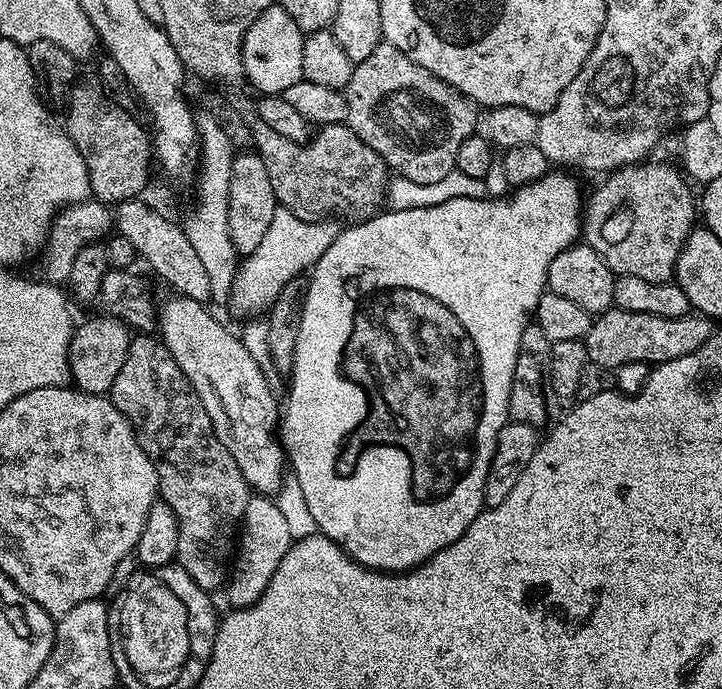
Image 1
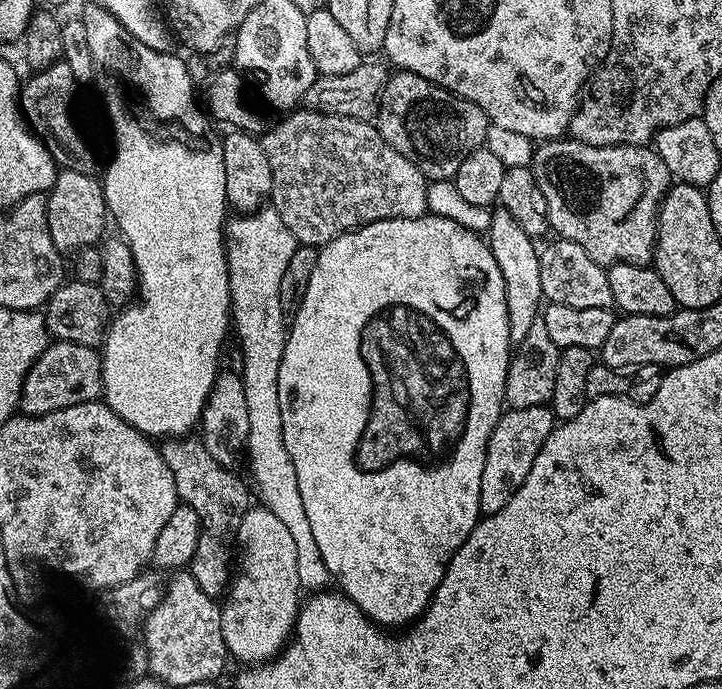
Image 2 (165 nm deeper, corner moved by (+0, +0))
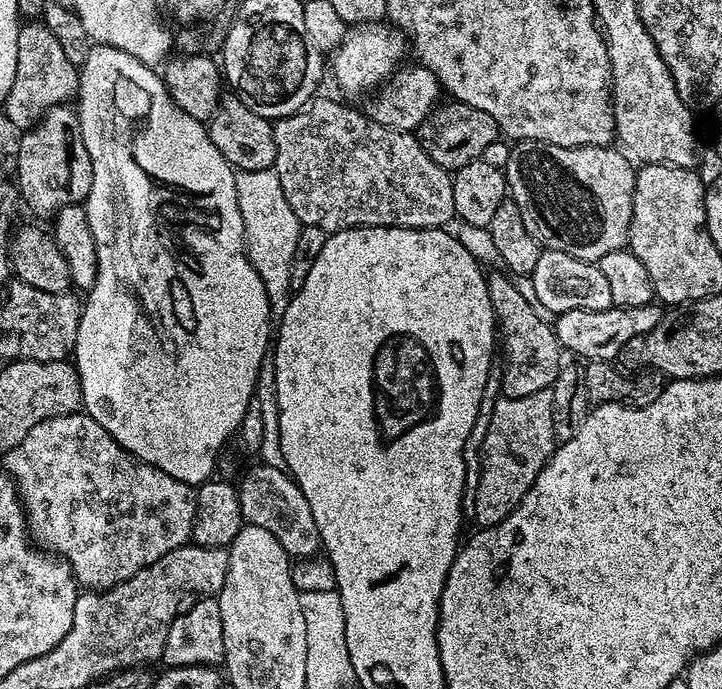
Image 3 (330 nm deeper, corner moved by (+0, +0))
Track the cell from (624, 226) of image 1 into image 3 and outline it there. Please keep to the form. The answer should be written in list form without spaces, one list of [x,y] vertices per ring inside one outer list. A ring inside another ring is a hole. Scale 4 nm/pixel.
[[[518,140],[511,145],[511,150],[512,153],[508,159],[508,165],[503,168],[504,176],[508,179],[508,196],[518,206],[518,210],[522,214],[522,222],[526,222],[526,230],[539,242],[541,249],[562,250],[579,260],[599,262],[606,254],[619,252],[627,245],[630,218],[634,210],[637,169],[635,167],[632,168],[633,161],[619,147],[582,146],[581,148],[563,148],[553,144],[544,144],[541,140]]]

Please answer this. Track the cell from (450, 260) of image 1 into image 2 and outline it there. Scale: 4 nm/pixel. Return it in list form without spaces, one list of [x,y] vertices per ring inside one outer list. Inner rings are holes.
[[[425,214],[418,218],[394,218],[367,224],[357,228],[355,232],[344,232],[319,249],[318,262],[310,274],[310,282],[306,286],[302,306],[296,311],[296,315],[291,317],[287,334],[288,341],[284,347],[282,362],[278,366],[278,407],[282,409],[282,438],[286,442],[286,450],[290,454],[290,458],[294,462],[294,474],[298,474],[298,490],[302,494],[302,507],[306,509],[306,519],[310,521],[314,539],[318,542],[318,551],[322,554],[322,562],[326,562],[326,570],[334,581],[335,587],[345,596],[349,596],[358,606],[358,610],[362,610],[362,614],[370,617],[375,624],[379,624],[385,630],[396,630],[401,626],[411,625],[419,620],[424,611],[428,609],[432,595],[438,590],[438,586],[446,574],[448,563],[452,561],[454,554],[462,546],[462,542],[466,542],[466,538],[470,538],[474,526],[482,518],[480,510],[482,466],[486,466],[486,446],[490,442],[490,434],[500,420],[502,409],[505,407],[504,387],[506,386],[508,361],[514,355],[514,345],[510,336],[510,318],[507,316],[506,284],[503,282],[498,262],[495,261],[487,239],[481,233],[466,230],[466,226],[458,226],[458,222],[452,222],[450,218]]]

